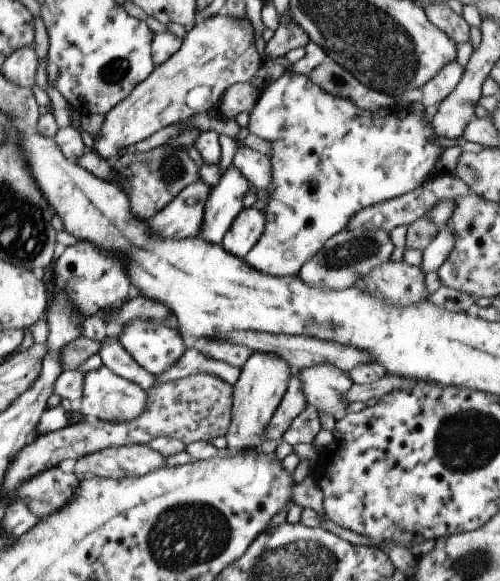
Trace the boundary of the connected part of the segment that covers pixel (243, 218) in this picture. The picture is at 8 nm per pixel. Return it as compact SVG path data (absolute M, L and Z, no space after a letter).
M244 207L225 233L222 247L232 254L244 259L247 253L257 244L266 225L266 214L256 207Z

